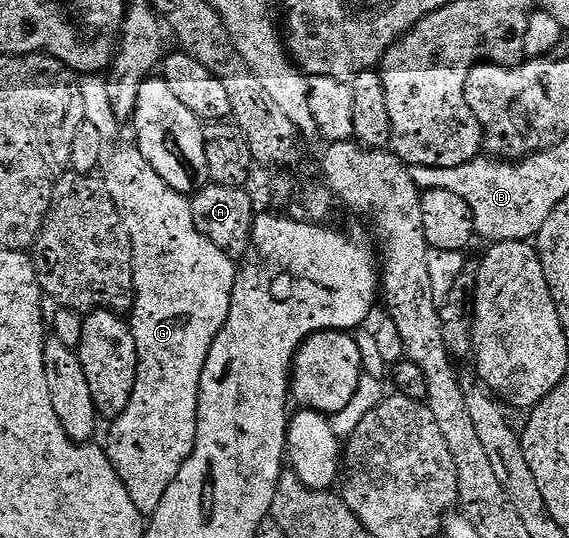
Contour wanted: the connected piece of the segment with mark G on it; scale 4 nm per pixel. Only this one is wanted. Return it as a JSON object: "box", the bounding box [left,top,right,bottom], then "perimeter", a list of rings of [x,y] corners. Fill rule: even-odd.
{"box":[81,77,235,516],"perimeter":[[[87,77],[81,83],[86,121],[102,137],[100,178],[118,210],[120,225],[128,239],[134,258],[134,308],[128,318],[130,331],[136,340],[138,371],[132,388],[132,400],[120,417],[109,423],[110,435],[104,441],[107,458],[132,498],[132,504],[143,516],[153,516],[168,492],[168,484],[176,480],[180,468],[192,456],[198,431],[198,393],[204,364],[216,336],[224,328],[234,291],[235,259],[228,257],[196,228],[192,220],[190,198],[168,188],[144,156],[133,145],[117,146],[110,142],[118,134],[120,121],[115,118],[105,81]]]}

